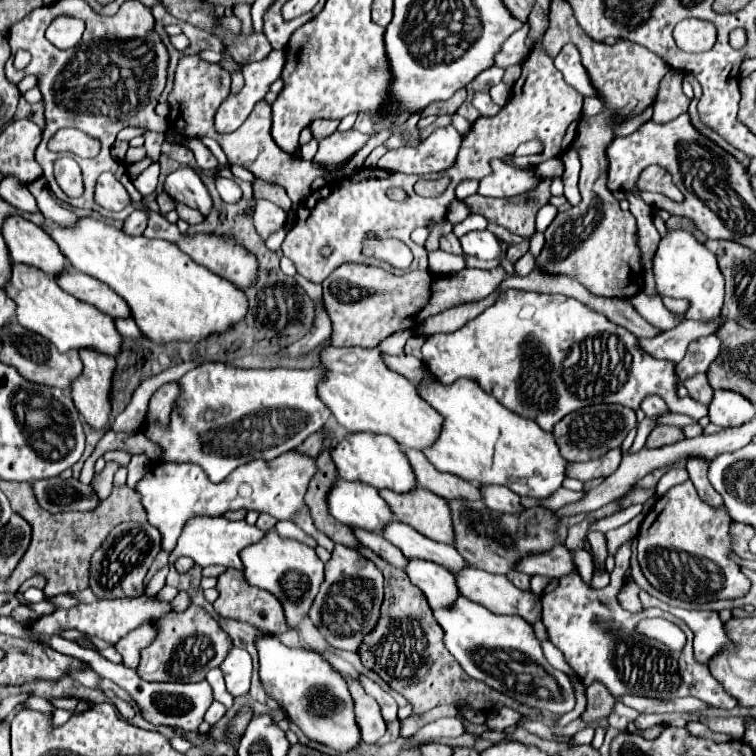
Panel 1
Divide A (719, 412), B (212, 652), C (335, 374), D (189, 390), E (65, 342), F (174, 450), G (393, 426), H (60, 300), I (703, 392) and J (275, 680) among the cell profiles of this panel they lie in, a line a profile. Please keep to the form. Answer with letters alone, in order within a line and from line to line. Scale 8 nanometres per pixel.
A
B
C G
D F
E H
I
J

